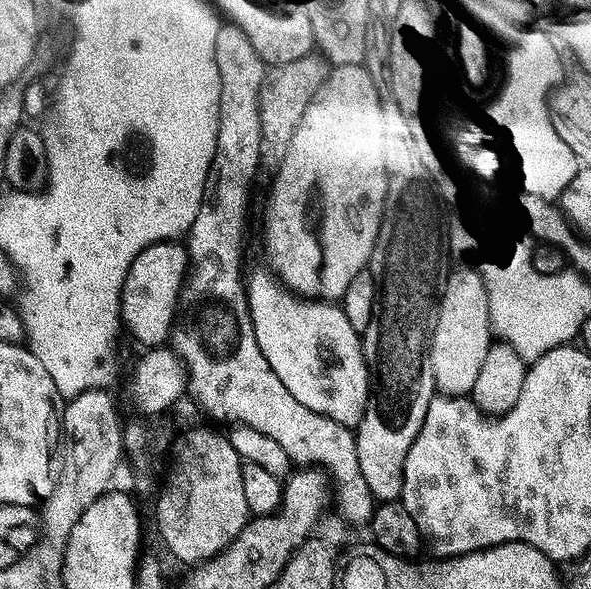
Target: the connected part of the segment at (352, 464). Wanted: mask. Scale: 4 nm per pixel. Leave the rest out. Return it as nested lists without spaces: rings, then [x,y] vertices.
[[[233,23],[220,24],[219,30],[217,31],[217,71],[221,75],[221,103],[219,104],[217,143],[215,144],[215,154],[213,155],[213,163],[211,164],[211,174],[207,176],[207,186],[203,192],[203,202],[197,211],[197,219],[193,219],[191,229],[185,234],[185,248],[189,258],[189,276],[184,286],[185,300],[181,305],[181,320],[178,322],[177,328],[172,332],[169,338],[169,345],[170,348],[175,350],[176,355],[181,358],[184,365],[187,367],[187,393],[189,397],[192,397],[213,420],[232,421],[232,426],[248,425],[253,431],[261,431],[261,435],[269,435],[269,439],[273,439],[279,444],[285,451],[285,455],[289,455],[296,466],[314,467],[316,470],[322,471],[329,478],[329,485],[333,490],[333,501],[335,497],[336,506],[334,506],[334,508],[337,510],[338,515],[347,522],[348,526],[366,526],[375,513],[377,502],[375,498],[372,497],[369,487],[365,487],[365,478],[361,475],[361,463],[359,463],[357,459],[354,432],[352,432],[348,426],[337,423],[325,415],[317,415],[317,411],[309,411],[309,407],[297,403],[297,399],[293,399],[293,395],[289,395],[289,390],[285,388],[285,383],[281,383],[281,379],[277,379],[277,375],[269,367],[269,363],[257,343],[257,335],[255,334],[255,327],[253,325],[253,319],[251,318],[251,312],[249,311],[249,303],[247,302],[245,268],[243,269],[243,240],[247,237],[247,208],[251,205],[251,184],[254,183],[255,172],[259,169],[259,148],[264,148],[265,145],[263,136],[261,135],[259,96],[261,95],[263,81],[267,77],[267,70],[268,66],[264,65],[261,55],[257,55],[257,51],[253,51],[253,43],[249,43],[249,38],[246,37],[245,31],[241,31],[241,27],[237,27]]]

